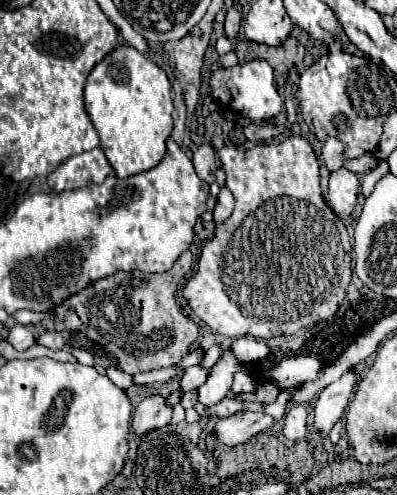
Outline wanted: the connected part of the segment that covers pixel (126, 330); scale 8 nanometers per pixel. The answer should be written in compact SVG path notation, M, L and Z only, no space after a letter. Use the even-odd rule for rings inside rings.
M186 251L174 267L164 273L130 271L100 279L52 311L54 329L90 335L92 341L104 345L118 357L118 365L126 373L172 367L188 355L198 337L198 325L176 305L178 283L186 277L190 267L192 253Z

